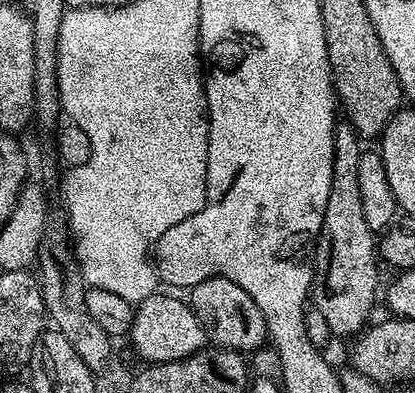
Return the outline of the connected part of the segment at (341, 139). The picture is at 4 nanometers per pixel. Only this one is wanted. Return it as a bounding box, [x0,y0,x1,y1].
[310,124,380,338]

